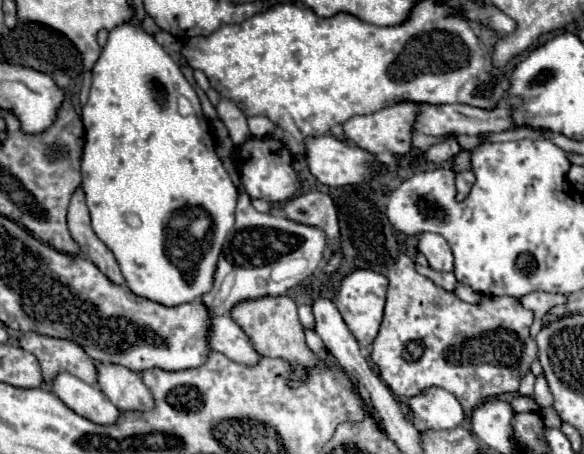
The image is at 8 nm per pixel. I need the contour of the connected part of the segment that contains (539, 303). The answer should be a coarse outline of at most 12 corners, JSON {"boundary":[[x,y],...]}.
{"boundary":[[530,292],[520,304],[534,312],[533,339],[550,308],[564,304],[562,294]]}

